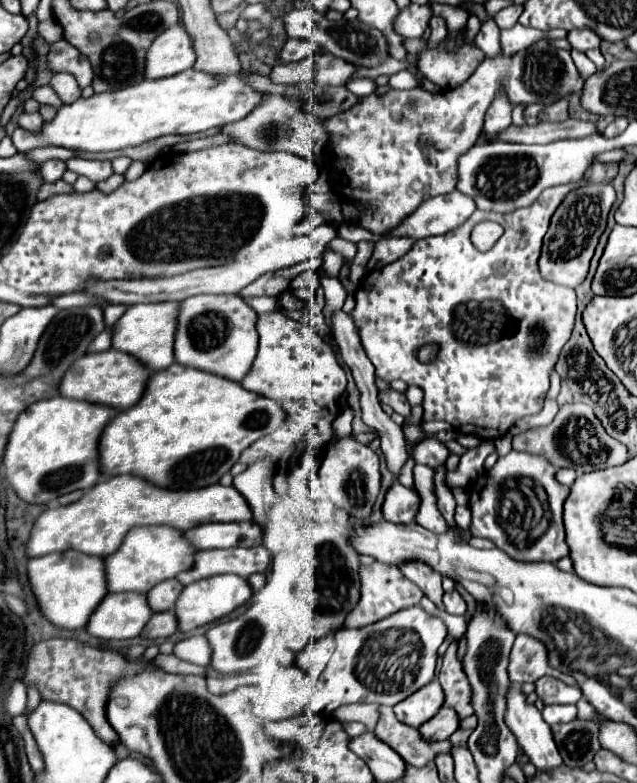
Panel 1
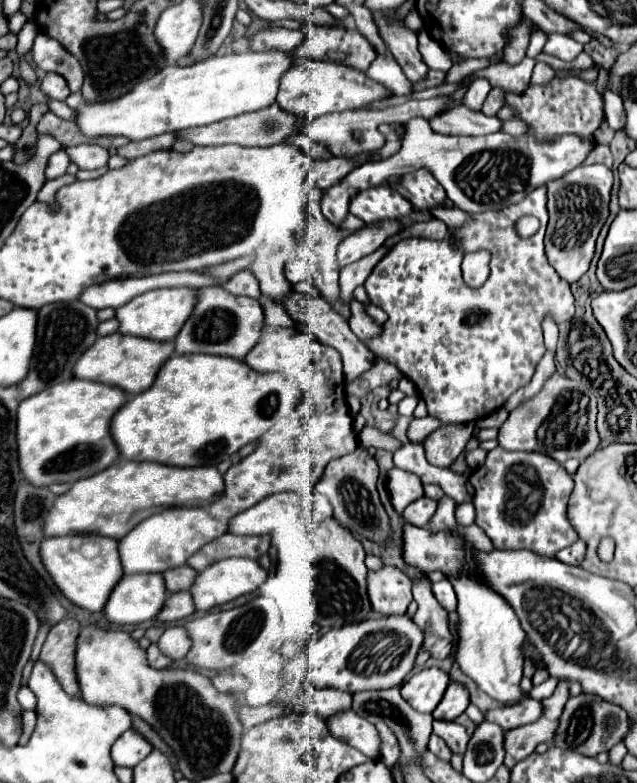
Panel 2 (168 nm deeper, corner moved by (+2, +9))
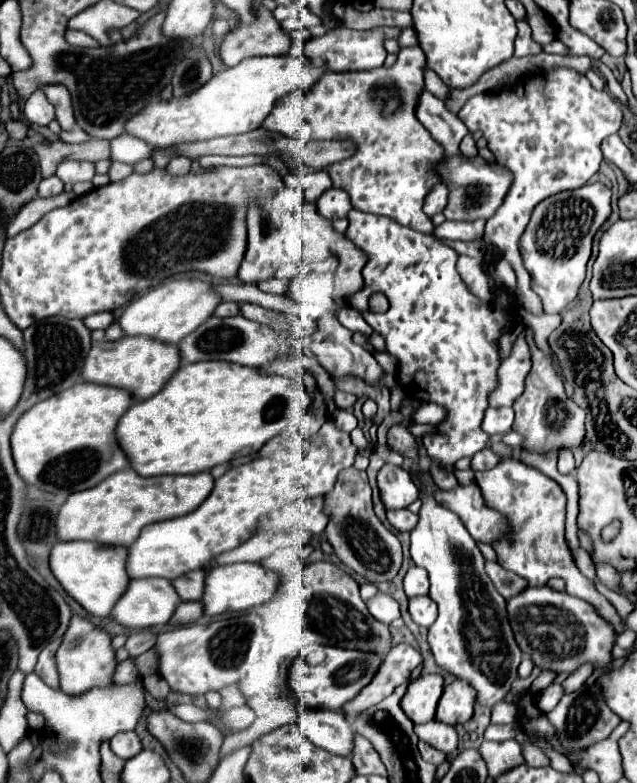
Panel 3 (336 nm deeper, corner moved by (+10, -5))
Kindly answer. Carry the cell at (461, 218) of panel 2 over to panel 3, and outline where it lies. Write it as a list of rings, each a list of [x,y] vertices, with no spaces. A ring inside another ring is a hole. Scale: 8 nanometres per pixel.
[[[407,46],[401,48],[391,68],[325,72],[309,92],[291,92],[279,98],[265,118],[263,128],[303,142],[349,136],[357,142],[357,154],[327,166],[333,186],[345,190],[357,210],[389,216],[407,228],[433,234],[435,224],[421,212],[421,204],[429,188],[437,182],[427,180],[427,172],[443,156],[443,146],[415,118],[415,94],[425,89],[423,68],[423,50],[419,46]]]

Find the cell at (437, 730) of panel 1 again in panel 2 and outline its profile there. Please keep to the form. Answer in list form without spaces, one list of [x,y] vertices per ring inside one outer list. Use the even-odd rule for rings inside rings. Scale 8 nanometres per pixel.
[[[451,682],[445,690],[443,700],[439,702],[439,706],[433,712],[435,720],[455,720],[457,716],[461,716],[465,712],[465,708],[469,706],[469,692],[463,684],[459,682]]]

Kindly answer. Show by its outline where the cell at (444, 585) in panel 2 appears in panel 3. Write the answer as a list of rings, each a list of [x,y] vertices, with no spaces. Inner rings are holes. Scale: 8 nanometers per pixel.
[[[415,596],[409,600],[409,612],[411,618],[419,626],[431,626],[437,618],[437,606],[429,596]]]

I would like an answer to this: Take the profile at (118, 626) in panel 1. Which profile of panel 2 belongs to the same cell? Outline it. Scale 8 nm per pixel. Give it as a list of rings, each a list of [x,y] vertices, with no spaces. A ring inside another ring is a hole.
[[[163,574],[151,576],[123,576],[111,592],[105,606],[105,616],[119,626],[141,624],[159,614],[167,600]]]

